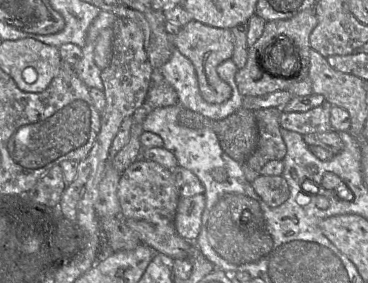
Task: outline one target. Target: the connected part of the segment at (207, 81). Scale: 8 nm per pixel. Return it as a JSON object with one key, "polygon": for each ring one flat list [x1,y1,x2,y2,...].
{"polygon":[[191,20,183,26,179,33,171,36,174,47,194,65,199,90,203,99,210,104,227,101,232,94,231,87,217,73,217,66,231,59,234,51,234,37,230,29,216,28]]}

